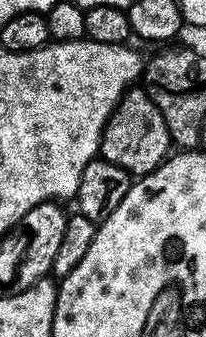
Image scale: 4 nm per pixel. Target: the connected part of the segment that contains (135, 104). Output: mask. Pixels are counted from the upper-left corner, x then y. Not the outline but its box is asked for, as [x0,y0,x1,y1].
[99,86,172,177]

